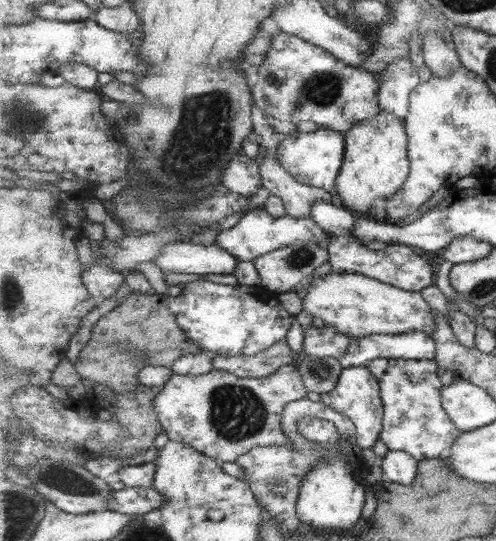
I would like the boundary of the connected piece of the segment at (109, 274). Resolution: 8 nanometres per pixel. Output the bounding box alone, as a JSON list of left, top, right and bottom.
[82,263,125,301]

